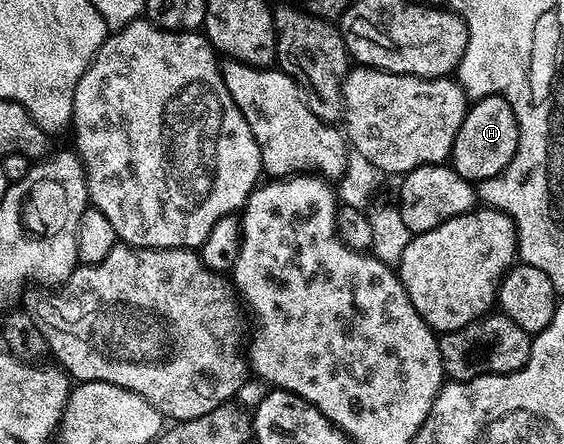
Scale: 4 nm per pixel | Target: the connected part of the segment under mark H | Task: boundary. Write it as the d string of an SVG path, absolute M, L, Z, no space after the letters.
M499 95L481 96L469 104L458 127L450 164L458 176L473 183L497 177L510 163L510 159L514 159L519 138L520 124L510 103L506 103L506 99Z

